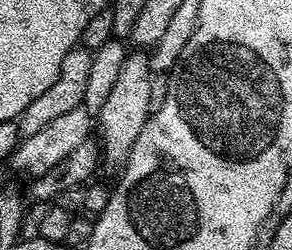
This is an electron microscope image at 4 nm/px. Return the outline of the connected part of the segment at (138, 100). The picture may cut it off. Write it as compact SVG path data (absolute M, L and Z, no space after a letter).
M134 51L129 54L120 67L120 76L116 78L116 84L108 94L104 107L96 115L96 125L102 128L100 136L100 157L110 169L121 170L130 158L132 147L140 135L140 131L146 126L147 119L152 116L148 107L148 99L152 92L152 70L147 54L142 51Z

